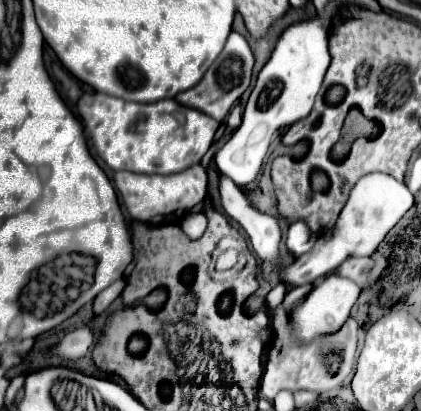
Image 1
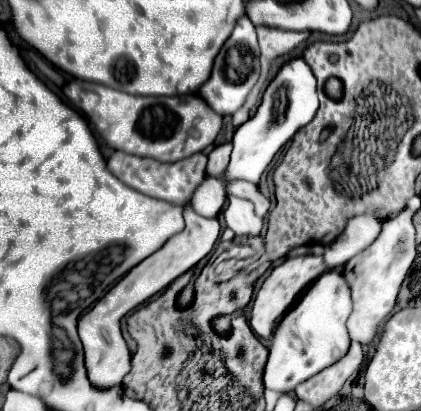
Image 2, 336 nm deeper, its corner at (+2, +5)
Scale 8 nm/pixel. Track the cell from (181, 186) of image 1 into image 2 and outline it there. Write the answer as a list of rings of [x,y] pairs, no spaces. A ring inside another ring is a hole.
[[[114,152],[108,160],[108,170],[118,180],[122,180],[126,186],[130,186],[150,198],[158,198],[158,200],[178,204],[178,206],[188,204],[192,198],[192,192],[204,182],[204,178],[206,178],[204,168],[206,168],[206,154],[202,154],[202,152],[192,154],[184,160],[172,162],[172,164],[162,164],[152,158],[138,158],[138,156],[124,154],[124,152]]]

